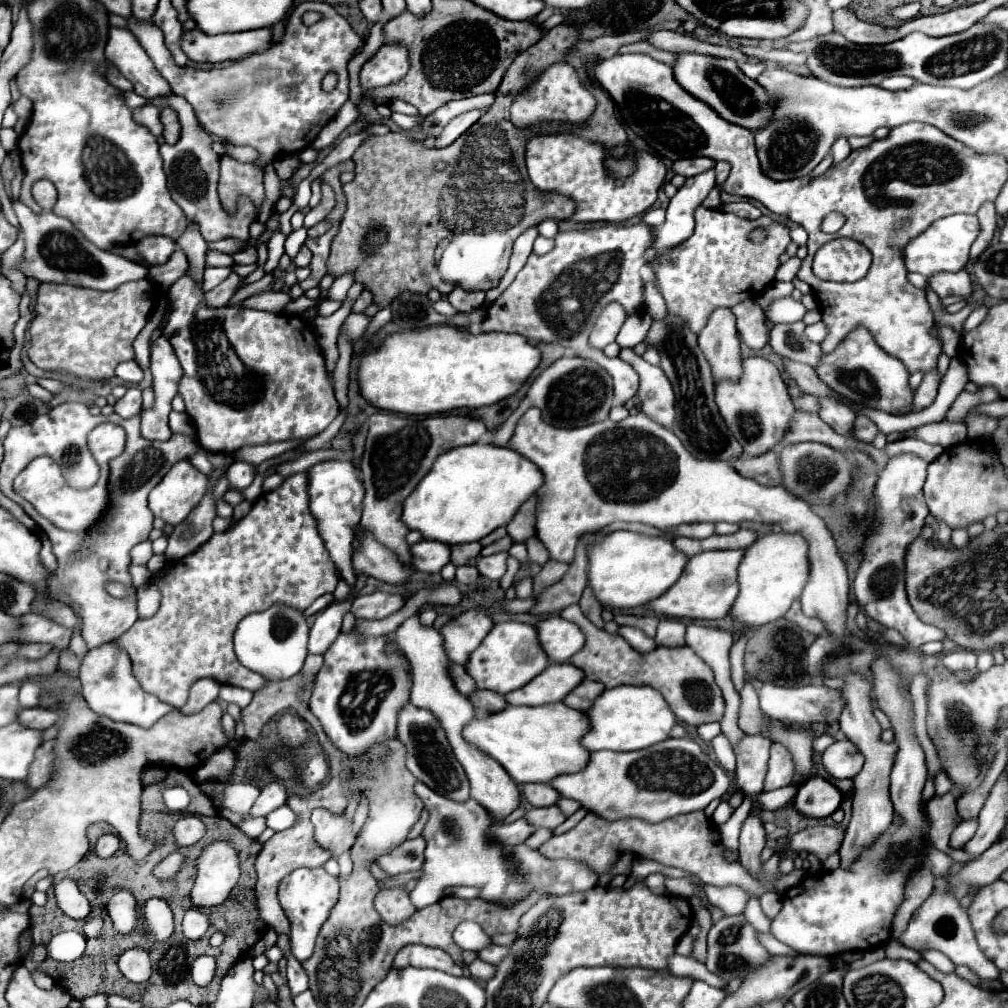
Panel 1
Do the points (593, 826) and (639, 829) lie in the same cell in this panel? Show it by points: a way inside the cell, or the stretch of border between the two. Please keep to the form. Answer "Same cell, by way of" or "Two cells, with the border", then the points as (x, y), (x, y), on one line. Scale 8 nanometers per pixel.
Same cell, by way of (604, 826), (628, 822)

